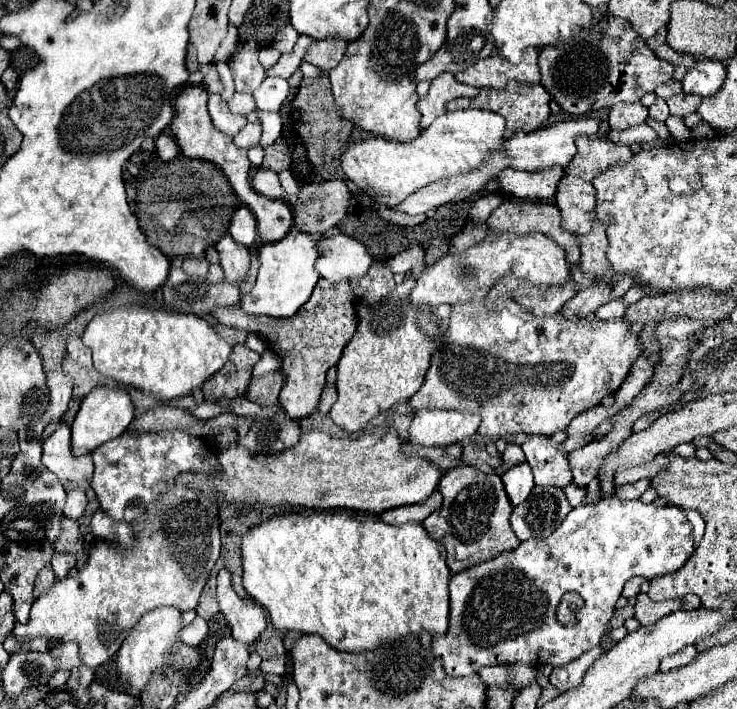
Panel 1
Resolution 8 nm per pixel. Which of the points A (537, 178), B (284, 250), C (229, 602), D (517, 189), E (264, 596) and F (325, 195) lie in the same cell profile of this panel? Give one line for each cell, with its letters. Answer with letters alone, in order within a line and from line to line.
A D
B
C
E
F

